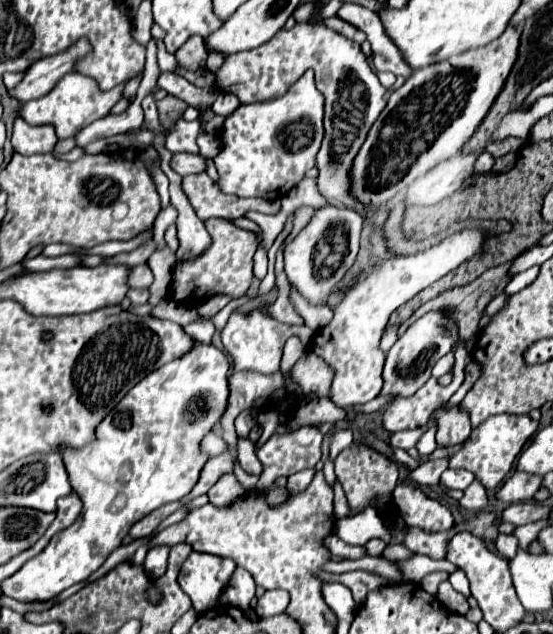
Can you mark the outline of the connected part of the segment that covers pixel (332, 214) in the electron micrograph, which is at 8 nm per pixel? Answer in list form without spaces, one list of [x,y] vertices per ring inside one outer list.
[[[326,205],[316,209],[310,223],[286,245],[284,273],[288,281],[298,289],[298,293],[304,295],[310,303],[326,303],[332,287],[352,267],[360,247],[360,229],[362,217],[356,211]]]

